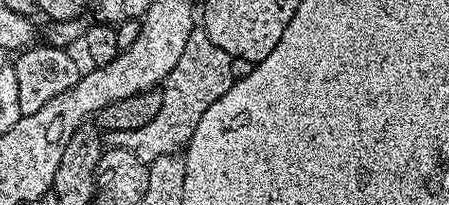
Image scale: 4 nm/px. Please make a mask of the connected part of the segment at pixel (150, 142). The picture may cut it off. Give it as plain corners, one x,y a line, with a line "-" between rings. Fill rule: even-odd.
193,31
191,38
187,38
187,46
183,46
179,62
175,62
175,70
171,70
169,77
160,85
159,114
155,114
147,126
139,126
139,130
109,132
108,147
131,150
131,154
146,162
180,153
188,144
191,134
195,134
199,118
207,114
207,106
211,106
211,102
219,102
219,98
223,98
223,94
227,94
233,85
232,61
233,57
227,54
227,50
215,46
205,31

